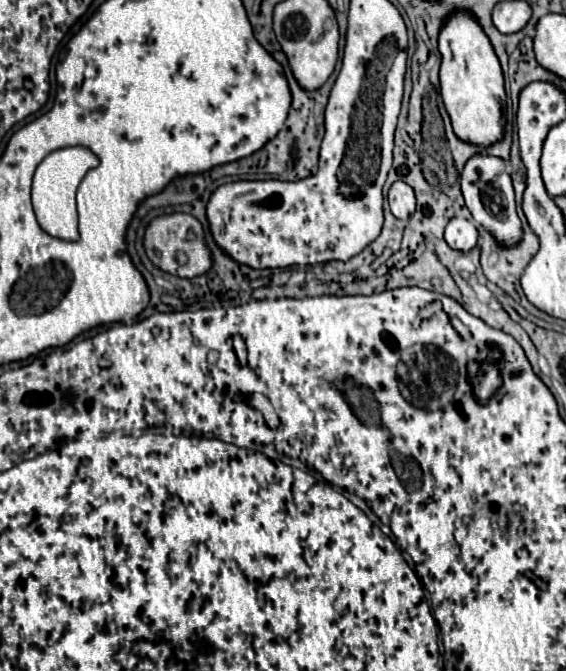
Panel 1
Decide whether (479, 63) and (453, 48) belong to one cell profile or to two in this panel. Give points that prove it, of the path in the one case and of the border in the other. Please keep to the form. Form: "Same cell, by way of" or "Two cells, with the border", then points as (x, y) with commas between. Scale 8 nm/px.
Same cell, by way of (466, 53)

